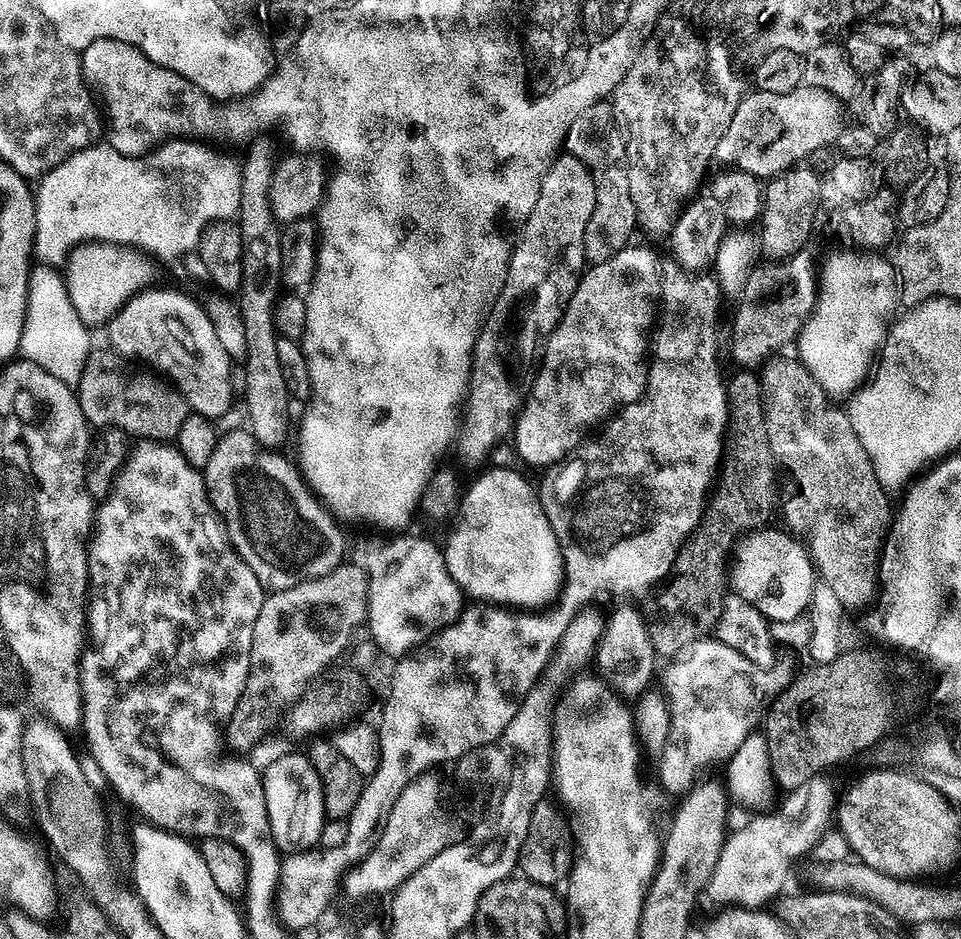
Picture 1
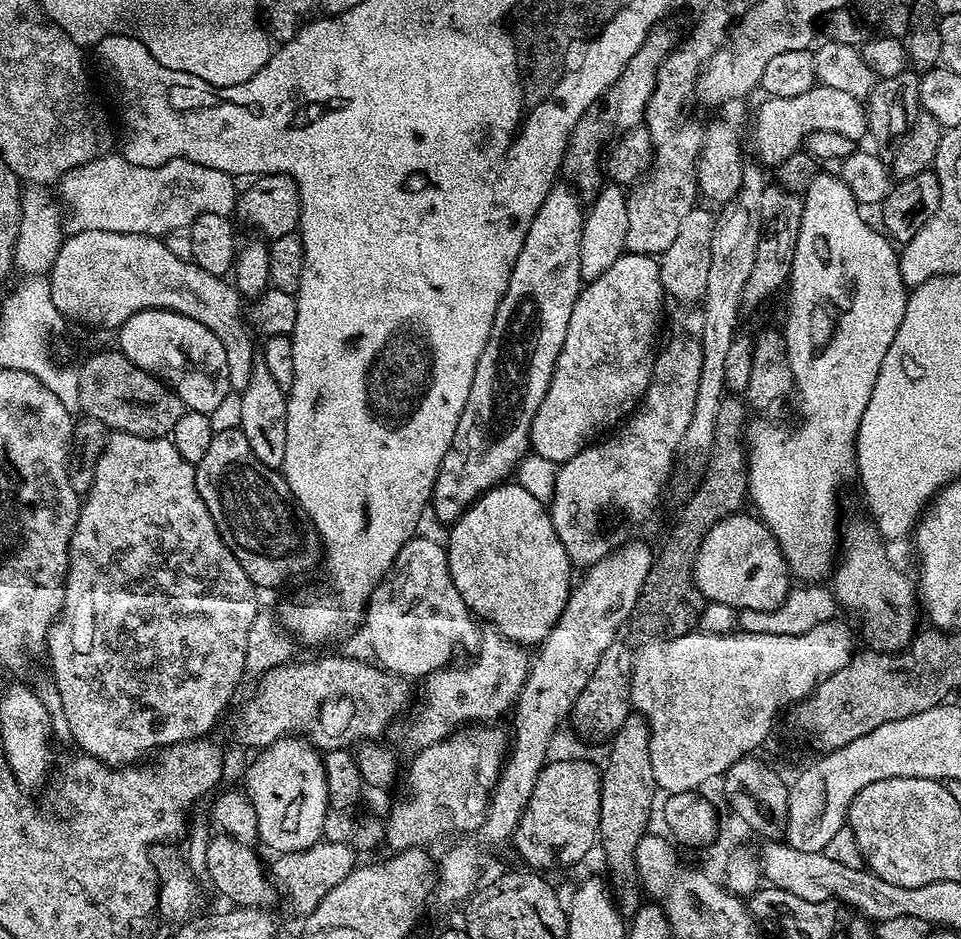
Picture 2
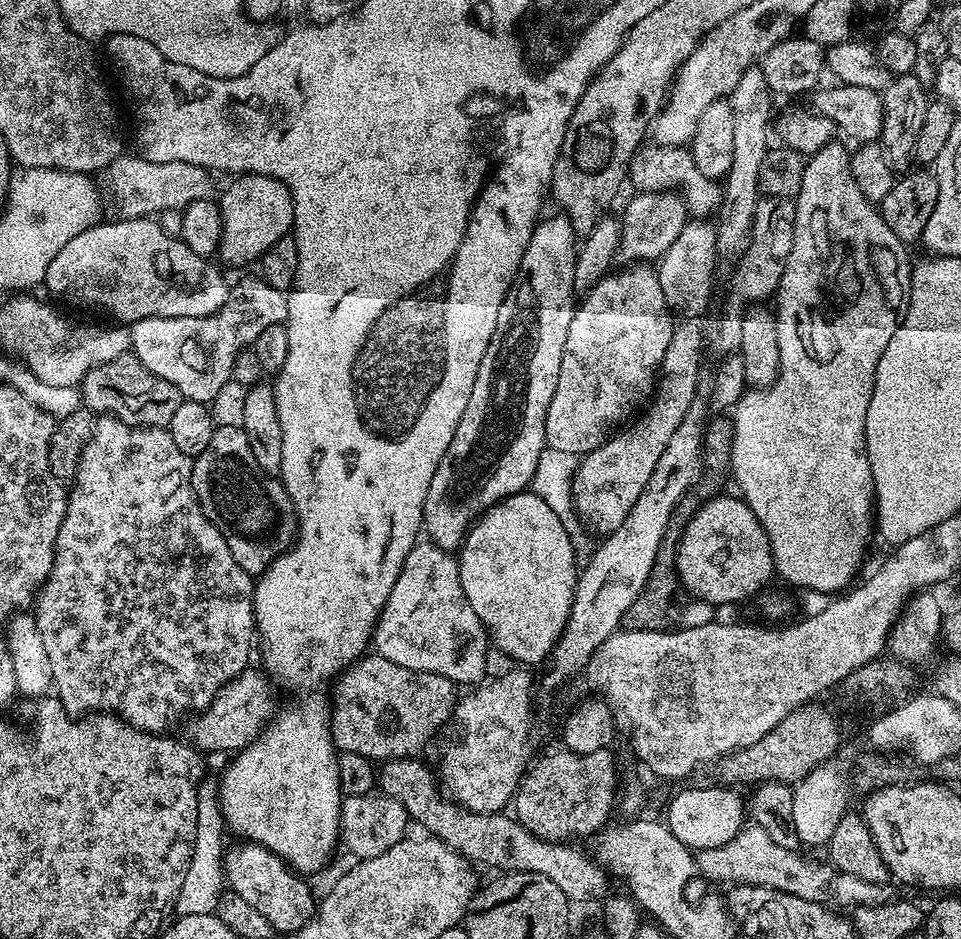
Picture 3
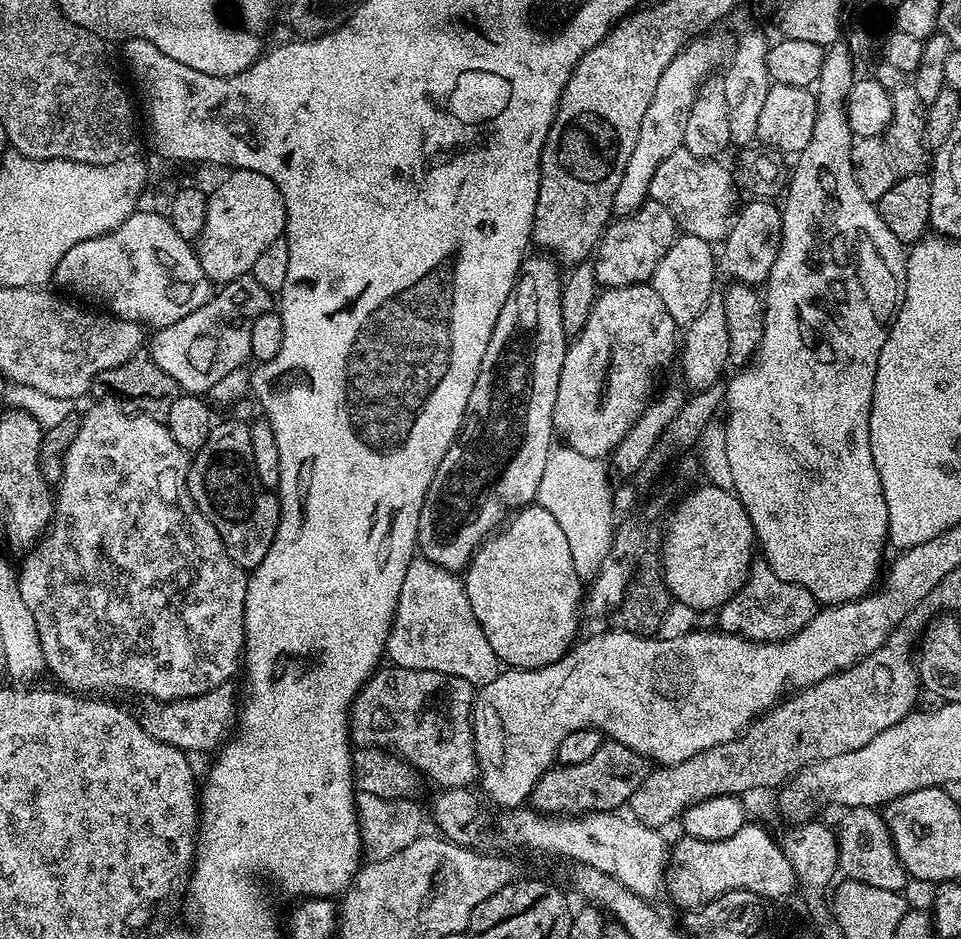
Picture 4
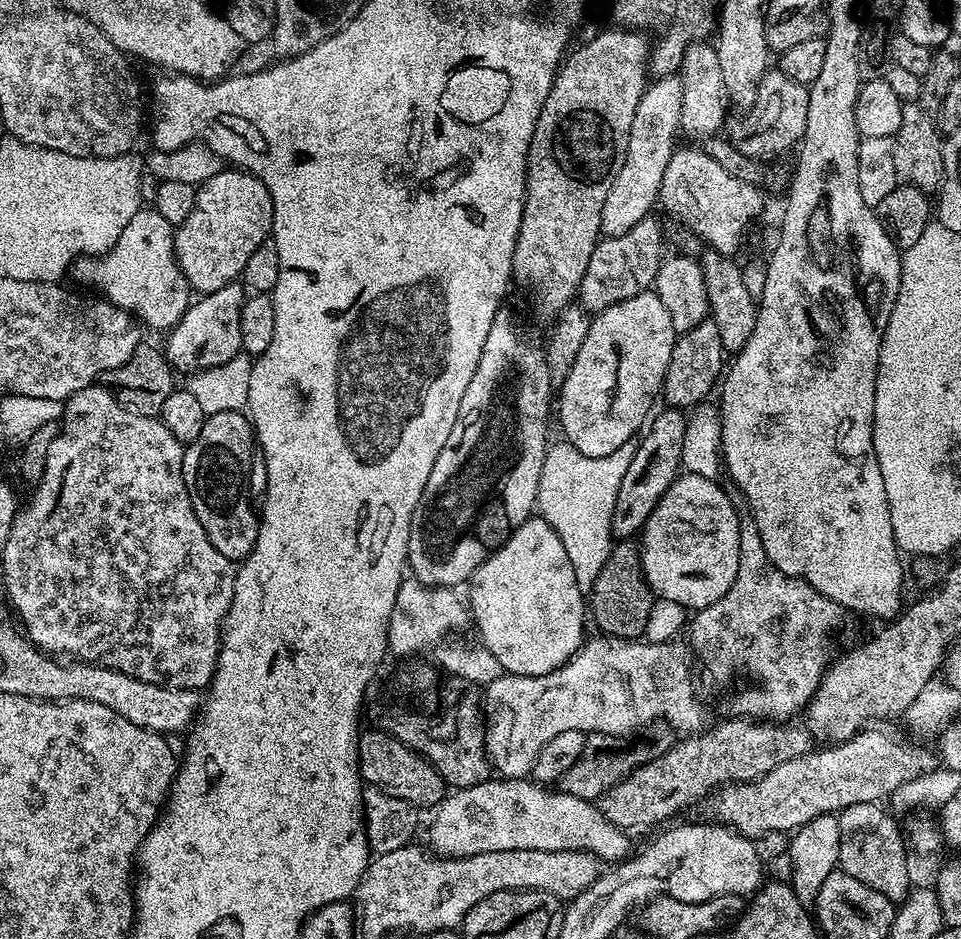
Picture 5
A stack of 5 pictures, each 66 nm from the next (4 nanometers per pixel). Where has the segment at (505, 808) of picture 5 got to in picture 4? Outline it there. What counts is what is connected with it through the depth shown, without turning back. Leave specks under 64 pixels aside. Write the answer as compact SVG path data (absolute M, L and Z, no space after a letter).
M528 806L505 811L503 815L500 828L505 838L516 844L525 844L536 852L549 852L564 860L577 860L577 865L600 870L645 898L653 898L659 892L661 895L665 887L666 869L670 863L669 845L664 845L657 829L648 828L627 815L616 812L545 814Z

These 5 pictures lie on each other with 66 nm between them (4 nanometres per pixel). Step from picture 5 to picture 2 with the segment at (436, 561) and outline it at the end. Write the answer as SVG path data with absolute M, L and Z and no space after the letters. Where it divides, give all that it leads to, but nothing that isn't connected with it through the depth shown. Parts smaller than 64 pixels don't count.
M553 186L550 194L546 194L546 202L542 202L534 222L530 222L526 242L522 242L522 254L518 254L518 262L514 262L506 294L496 311L486 350L482 350L482 358L478 358L470 398L466 398L462 418L458 418L458 430L454 430L450 450L446 450L446 458L440 463L436 485L432 487L430 512L445 526L455 524L479 496L505 483L520 467L520 461L529 455L534 414L538 406L542 406L542 398L546 398L562 342L566 342L566 326L570 326L570 314L582 287L580 251L586 208L580 205L581 197L571 187L560 187Z

